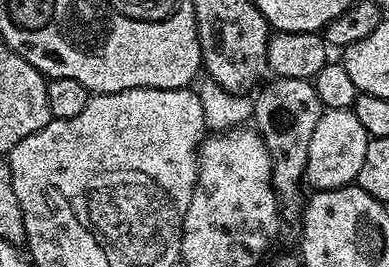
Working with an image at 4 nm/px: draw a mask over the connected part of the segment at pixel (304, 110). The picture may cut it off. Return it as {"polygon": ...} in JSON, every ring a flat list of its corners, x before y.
{"polygon":[[284,76,270,80,266,88,263,86,257,92,258,99,253,100,252,123,270,154,270,183,278,198,281,222,297,228,302,222,302,209,307,201,307,196,302,195,302,187,308,165,308,144,312,141,312,133,320,122,324,108,310,79]]}

